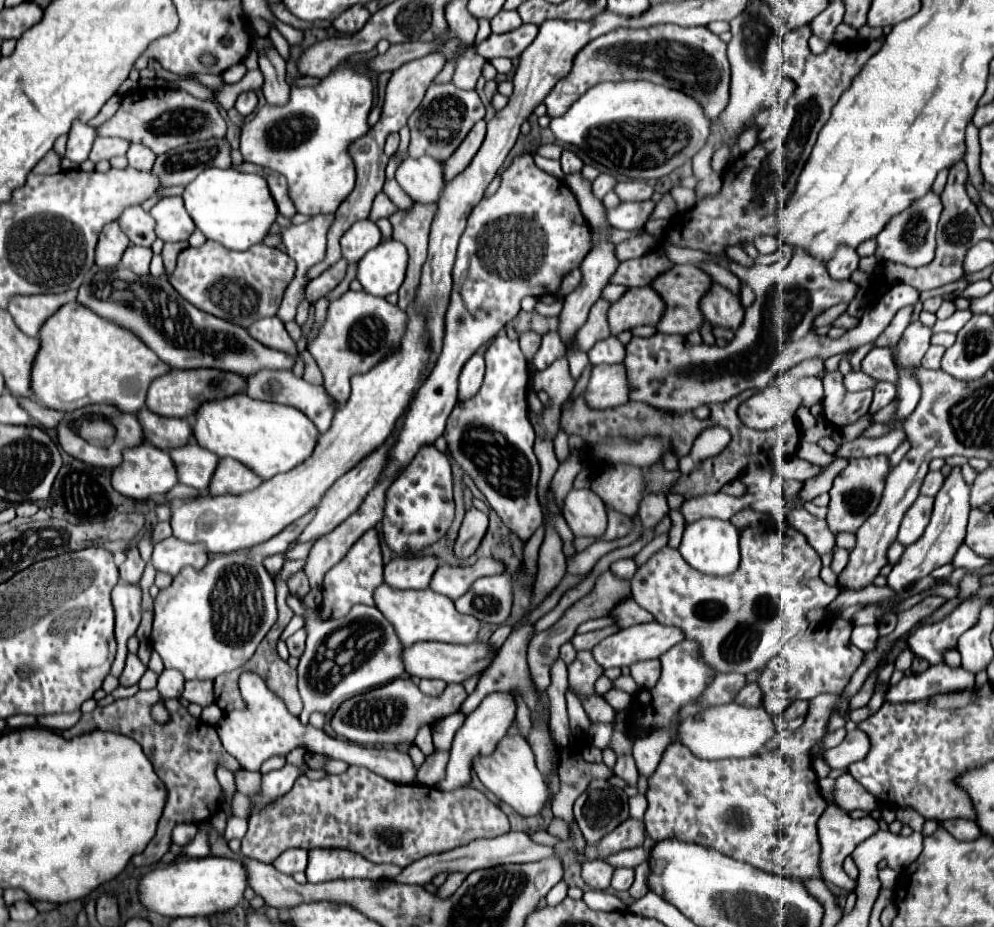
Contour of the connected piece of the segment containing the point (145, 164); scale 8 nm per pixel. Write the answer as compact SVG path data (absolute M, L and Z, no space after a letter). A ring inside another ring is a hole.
M131 144L125 156L129 160L129 166L133 166L135 170L145 170L145 172L153 168L153 158L157 158L149 148L137 146L137 144Z

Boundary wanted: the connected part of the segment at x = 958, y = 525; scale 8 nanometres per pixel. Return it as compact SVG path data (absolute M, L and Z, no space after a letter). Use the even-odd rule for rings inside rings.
M953 466L951 474L945 478L943 488L939 490L939 494L935 496L935 508L933 508L933 516L929 526L925 528L923 536L909 544L901 556L901 560L893 566L891 574L887 576L887 586L895 592L905 592L907 588L911 588L915 582L919 582L923 576L929 576L935 568L949 564L953 560L953 554L957 552L959 544L965 538L965 526L967 526L967 516L969 516L969 494L971 494L971 486L963 480L961 468Z

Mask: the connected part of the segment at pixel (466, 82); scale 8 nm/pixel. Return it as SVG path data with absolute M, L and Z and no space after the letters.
M473 48L465 50L459 58L457 58L457 70L453 74L453 84L465 90L473 90L481 72L483 72L483 64L485 60L477 54L473 54Z

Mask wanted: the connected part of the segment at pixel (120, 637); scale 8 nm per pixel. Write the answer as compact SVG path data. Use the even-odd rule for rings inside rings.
M121 586L113 588L113 608L115 608L115 638L117 638L117 656L111 666L111 676L119 678L127 658L127 640L135 636L141 622L141 590L139 586Z

